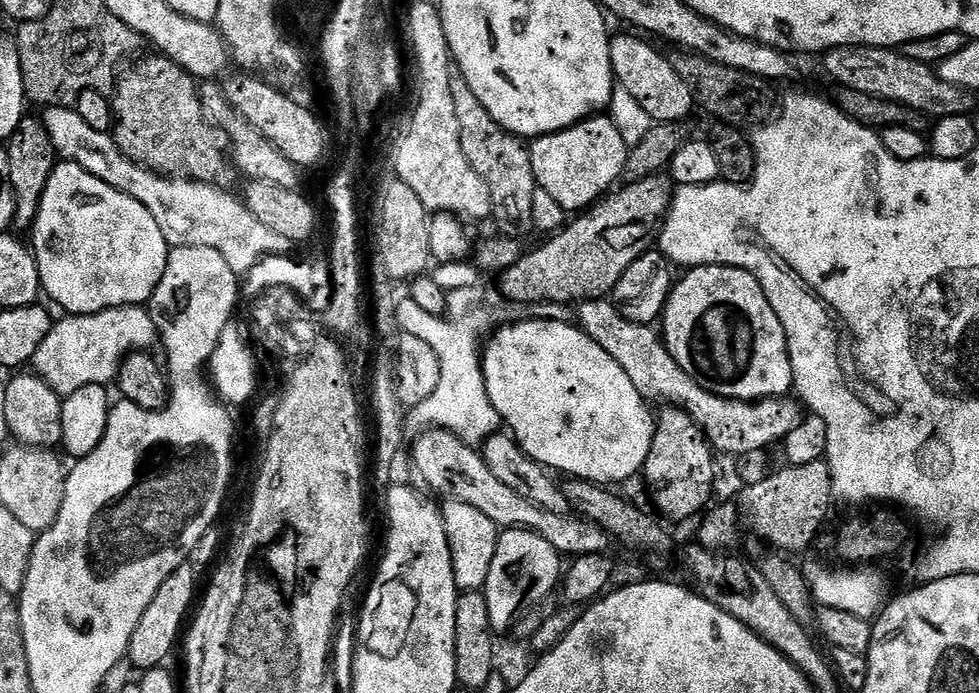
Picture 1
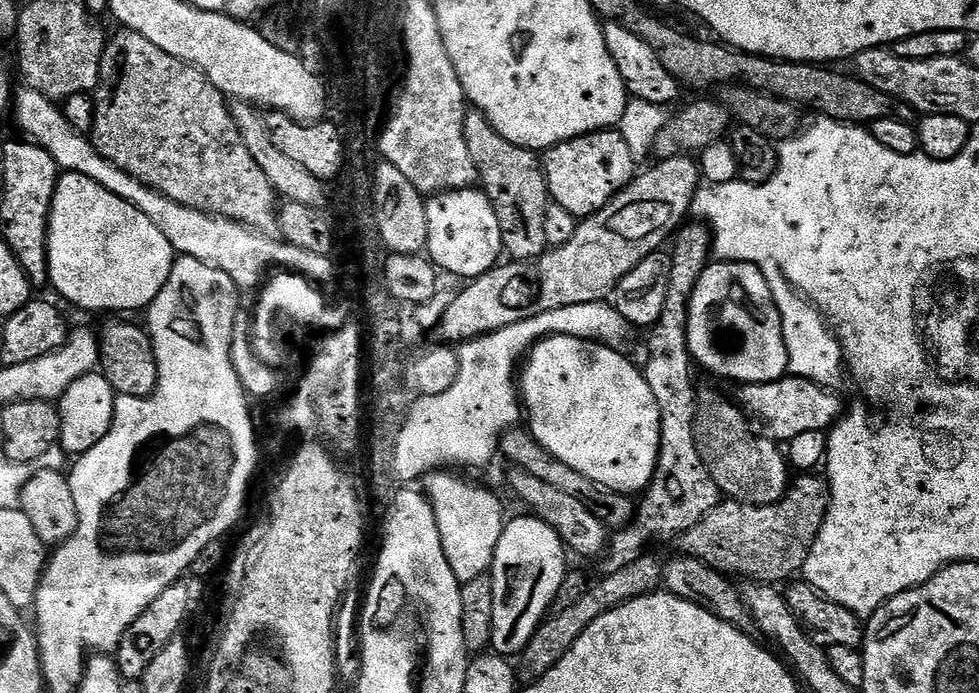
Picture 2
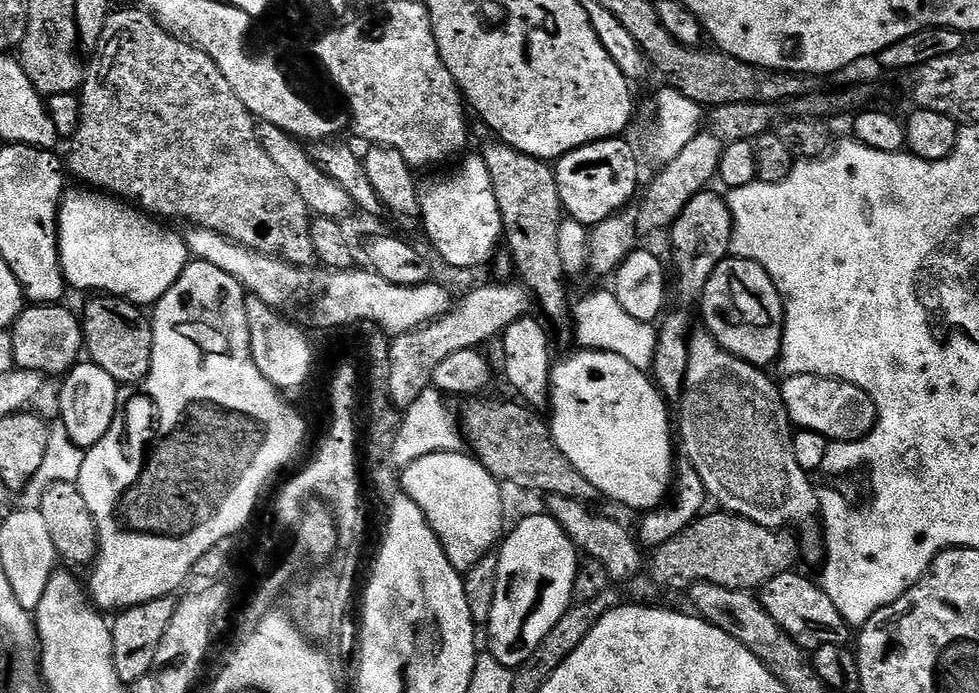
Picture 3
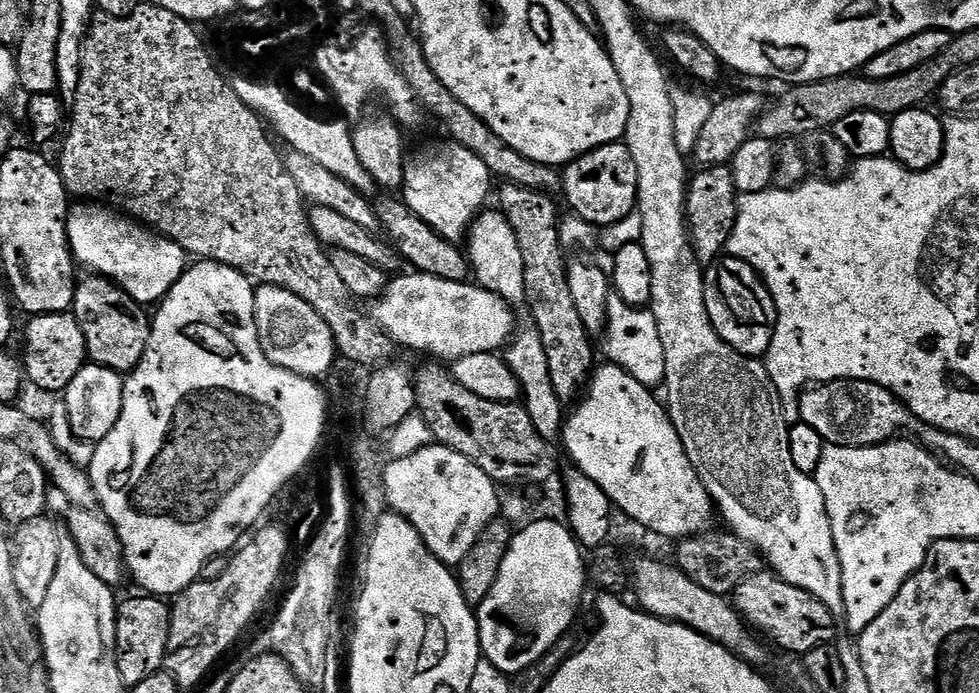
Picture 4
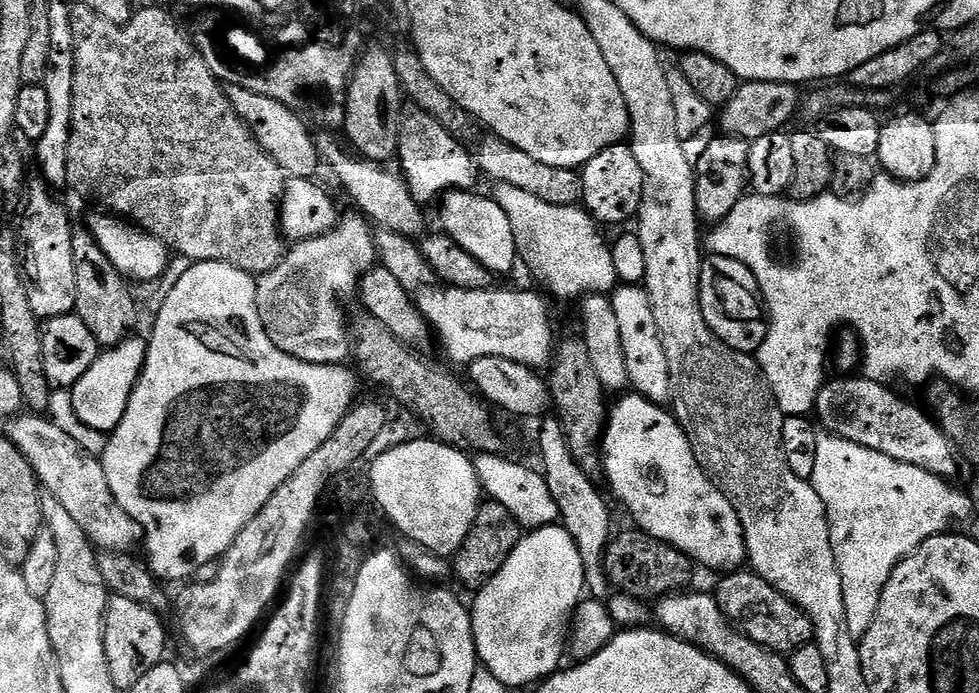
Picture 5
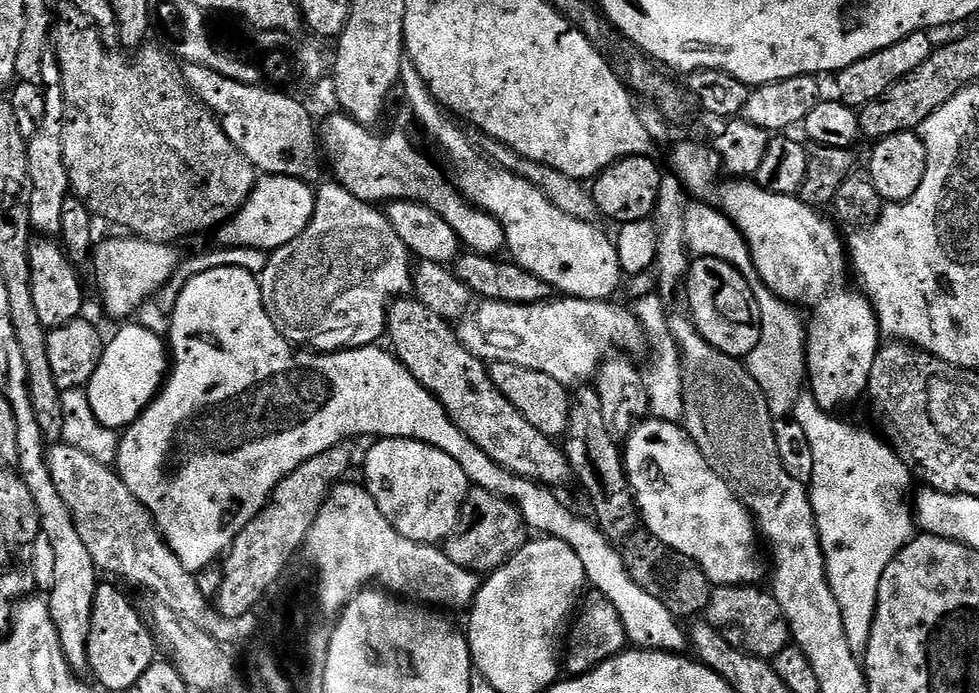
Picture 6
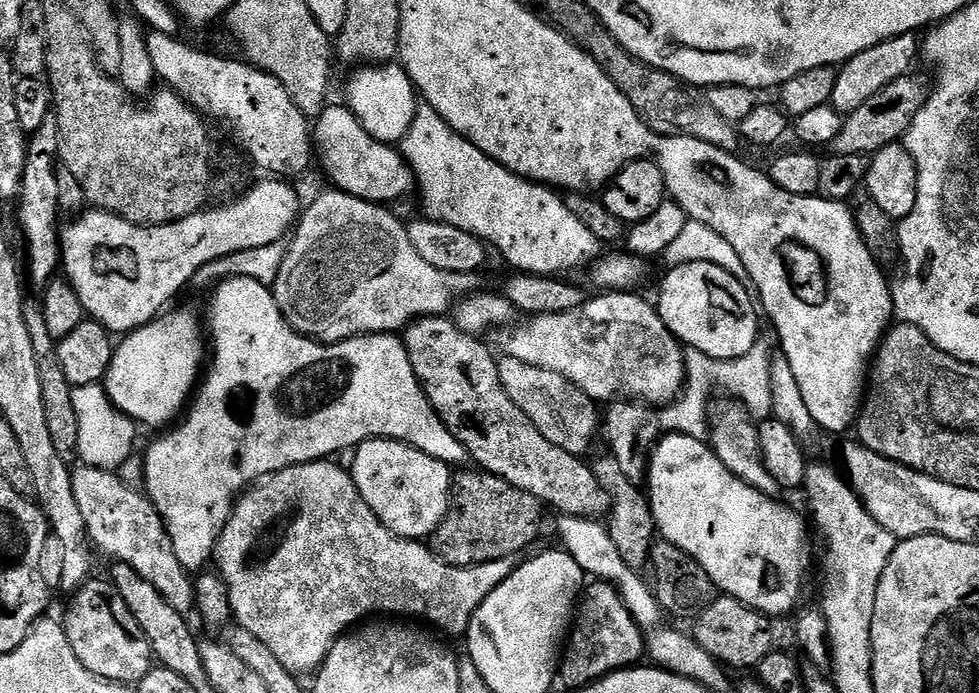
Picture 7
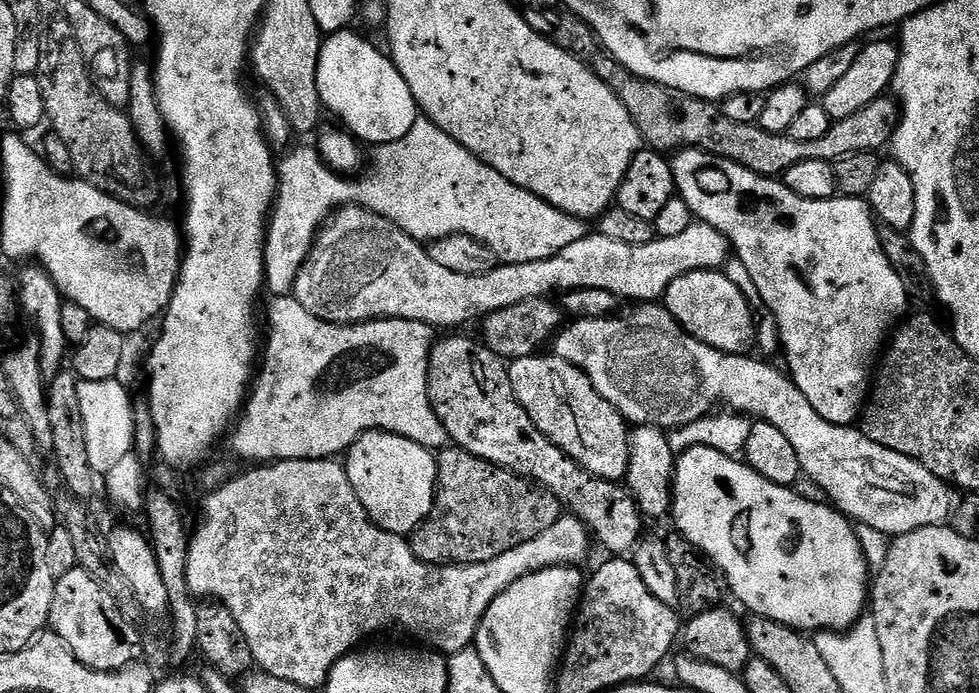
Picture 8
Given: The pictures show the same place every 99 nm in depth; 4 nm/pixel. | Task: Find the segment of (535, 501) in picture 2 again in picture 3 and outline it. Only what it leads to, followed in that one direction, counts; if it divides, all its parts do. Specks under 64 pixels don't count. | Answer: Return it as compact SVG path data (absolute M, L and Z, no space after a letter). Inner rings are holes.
M549 495L546 501L547 515L552 516L558 522L558 526L562 526L564 533L571 538L572 543L587 559L597 560L605 567L609 581L632 580L639 572L641 575L646 564L645 553L642 551L637 537L633 533L631 536L618 521L591 512L588 509L591 507L582 500L571 500L565 496Z

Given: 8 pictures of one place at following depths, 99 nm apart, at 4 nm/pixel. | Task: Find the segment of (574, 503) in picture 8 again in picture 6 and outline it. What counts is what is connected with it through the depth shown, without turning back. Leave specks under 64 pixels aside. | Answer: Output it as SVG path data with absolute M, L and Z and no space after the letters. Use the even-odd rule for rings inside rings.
M397 298L388 306L388 326L386 340L389 340L391 351L397 360L403 362L406 370L414 374L416 381L427 390L430 395L441 404L446 414L478 450L486 450L498 466L510 470L515 476L532 480L536 484L544 484L553 490L560 490L567 480L573 479L572 467L564 457L563 447L553 437L542 434L542 430L534 430L522 414L518 414L516 407L500 393L498 386L494 386L489 365L479 360L466 346L462 346L457 329L449 321L438 318L434 310L430 310L415 298Z

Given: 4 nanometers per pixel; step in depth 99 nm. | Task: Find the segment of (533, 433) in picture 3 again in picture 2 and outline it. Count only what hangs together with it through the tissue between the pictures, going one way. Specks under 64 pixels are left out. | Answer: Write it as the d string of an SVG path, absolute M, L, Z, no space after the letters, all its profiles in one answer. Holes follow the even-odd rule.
M517 426L505 432L500 442L499 455L505 456L510 462L509 465L523 468L526 474L534 474L534 478L542 478L542 482L550 482L550 486L570 494L570 498L578 498L578 502L582 502L582 506L586 506L586 510L590 510L590 514L594 514L594 518L598 518L598 522L602 522L609 530L627 528L634 519L634 500L631 495L610 490L610 486L596 484L590 478L586 478L586 474L578 474L578 470L566 466L566 462L551 456L533 438L532 433L523 427Z

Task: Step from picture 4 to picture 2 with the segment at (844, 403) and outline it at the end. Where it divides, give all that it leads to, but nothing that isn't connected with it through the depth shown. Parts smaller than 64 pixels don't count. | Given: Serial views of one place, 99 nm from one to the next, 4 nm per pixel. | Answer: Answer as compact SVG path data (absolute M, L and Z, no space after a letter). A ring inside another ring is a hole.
M785 374L774 382L745 384L739 392L743 411L753 412L764 423L763 431L777 442L787 442L807 432L827 433L842 415L842 400L837 393L801 376Z

